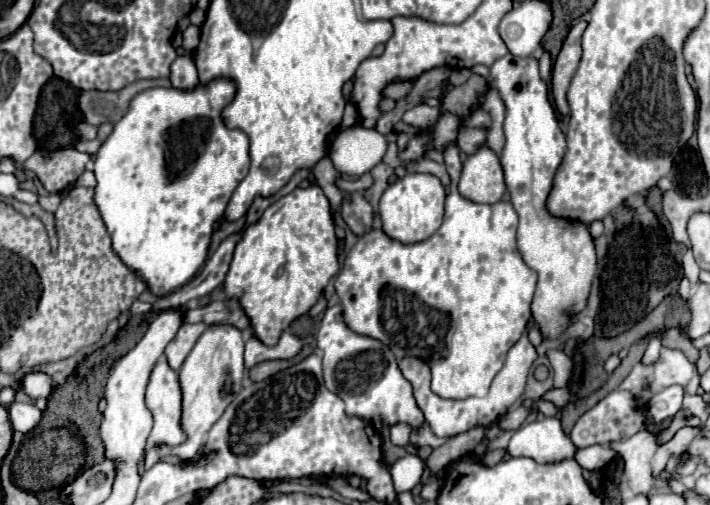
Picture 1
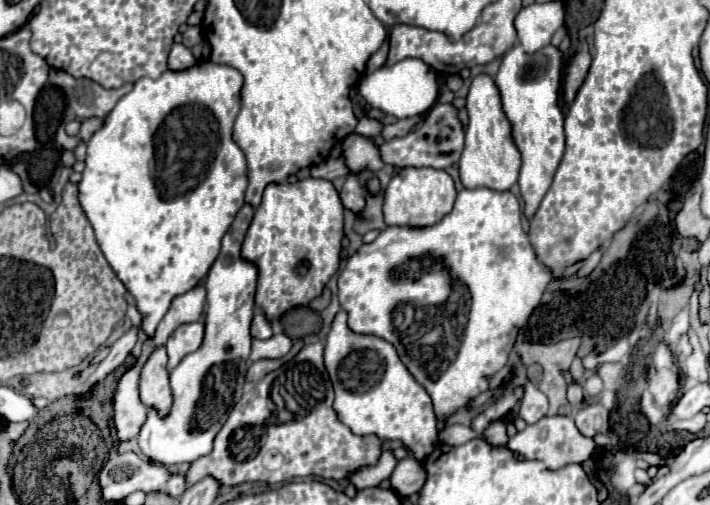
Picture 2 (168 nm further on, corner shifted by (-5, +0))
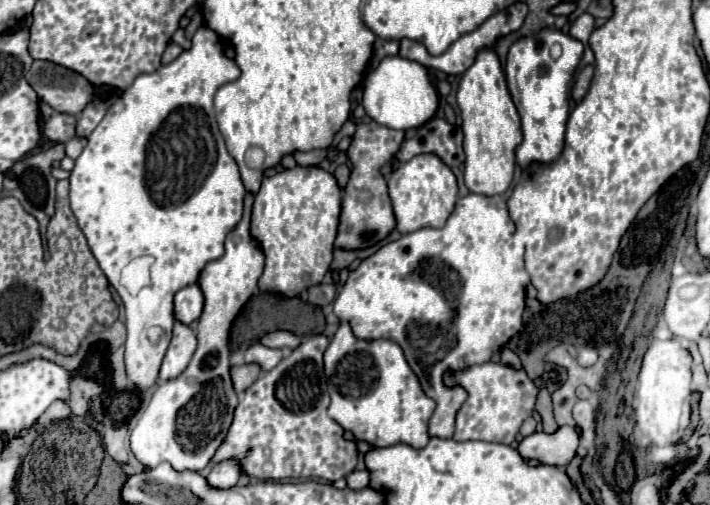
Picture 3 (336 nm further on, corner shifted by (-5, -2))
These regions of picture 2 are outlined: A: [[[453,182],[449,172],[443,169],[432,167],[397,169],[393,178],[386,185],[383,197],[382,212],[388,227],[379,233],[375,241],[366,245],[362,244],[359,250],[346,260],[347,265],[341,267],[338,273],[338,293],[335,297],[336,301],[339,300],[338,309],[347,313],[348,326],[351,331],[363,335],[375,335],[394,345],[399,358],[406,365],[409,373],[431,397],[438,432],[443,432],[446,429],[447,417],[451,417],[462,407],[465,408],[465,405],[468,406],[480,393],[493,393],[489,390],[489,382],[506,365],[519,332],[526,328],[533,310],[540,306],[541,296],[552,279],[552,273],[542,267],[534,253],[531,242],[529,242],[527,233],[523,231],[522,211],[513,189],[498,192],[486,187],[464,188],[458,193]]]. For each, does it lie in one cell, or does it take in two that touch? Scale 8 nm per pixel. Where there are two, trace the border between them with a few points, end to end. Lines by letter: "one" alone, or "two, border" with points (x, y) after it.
A: two, border (458, 193), (455, 196), (451, 210), (432, 224), (419, 227), (410, 225), (388, 226)

